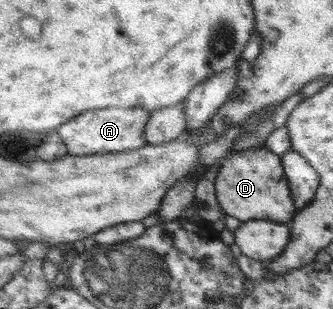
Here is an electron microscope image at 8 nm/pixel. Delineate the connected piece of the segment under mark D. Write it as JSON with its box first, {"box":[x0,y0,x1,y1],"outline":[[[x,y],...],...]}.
{"box":[215,147,299,225],"outline":[[[267,147],[241,150],[231,154],[230,157],[227,156],[219,168],[215,185],[217,185],[217,199],[223,211],[241,222],[262,219],[290,225],[299,211],[293,201],[281,155],[277,155]]]}

